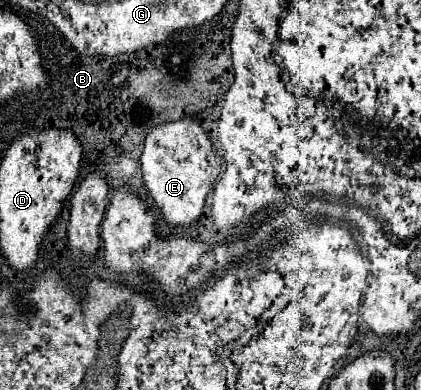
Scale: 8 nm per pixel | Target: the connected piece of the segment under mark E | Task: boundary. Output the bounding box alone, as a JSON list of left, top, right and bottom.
[141,119,221,225]

